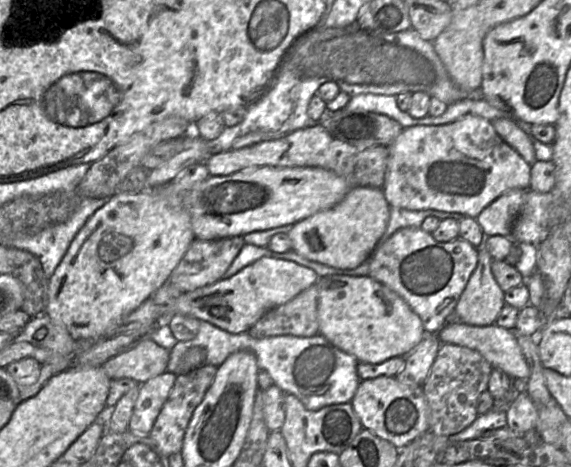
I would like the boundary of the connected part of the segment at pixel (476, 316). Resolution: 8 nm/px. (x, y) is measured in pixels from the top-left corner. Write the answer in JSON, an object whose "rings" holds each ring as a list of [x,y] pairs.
{"rings":[[[484,234],[484,241],[476,247],[478,249],[478,263],[476,269],[468,280],[468,283],[455,307],[456,320],[471,326],[486,326],[494,324],[505,304],[505,292],[501,290],[491,271],[492,257],[485,243],[486,237],[487,236]]]}

